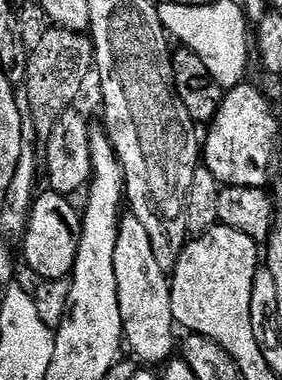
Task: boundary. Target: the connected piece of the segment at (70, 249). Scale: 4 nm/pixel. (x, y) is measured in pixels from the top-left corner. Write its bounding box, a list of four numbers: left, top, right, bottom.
[25,189,81,280]

